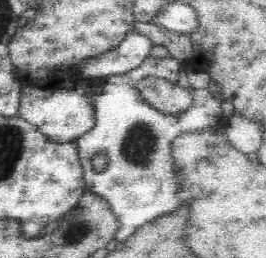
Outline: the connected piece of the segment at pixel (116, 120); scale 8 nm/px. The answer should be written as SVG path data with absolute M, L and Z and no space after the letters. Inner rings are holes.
M170 56L161 59L147 57L132 73L87 81L91 86L99 86L101 91L95 101L95 127L77 138L85 189L95 192L110 206L118 223L113 237L118 242L125 241L144 223L169 215L181 205L174 191L176 179L170 171L169 140L180 131L212 126L224 119L222 111L226 105L214 97L208 88L190 86L182 63ZM152 76L183 87L192 97L187 110L175 115L147 104L134 85ZM99 157L106 161L102 168L95 166L95 159Z

